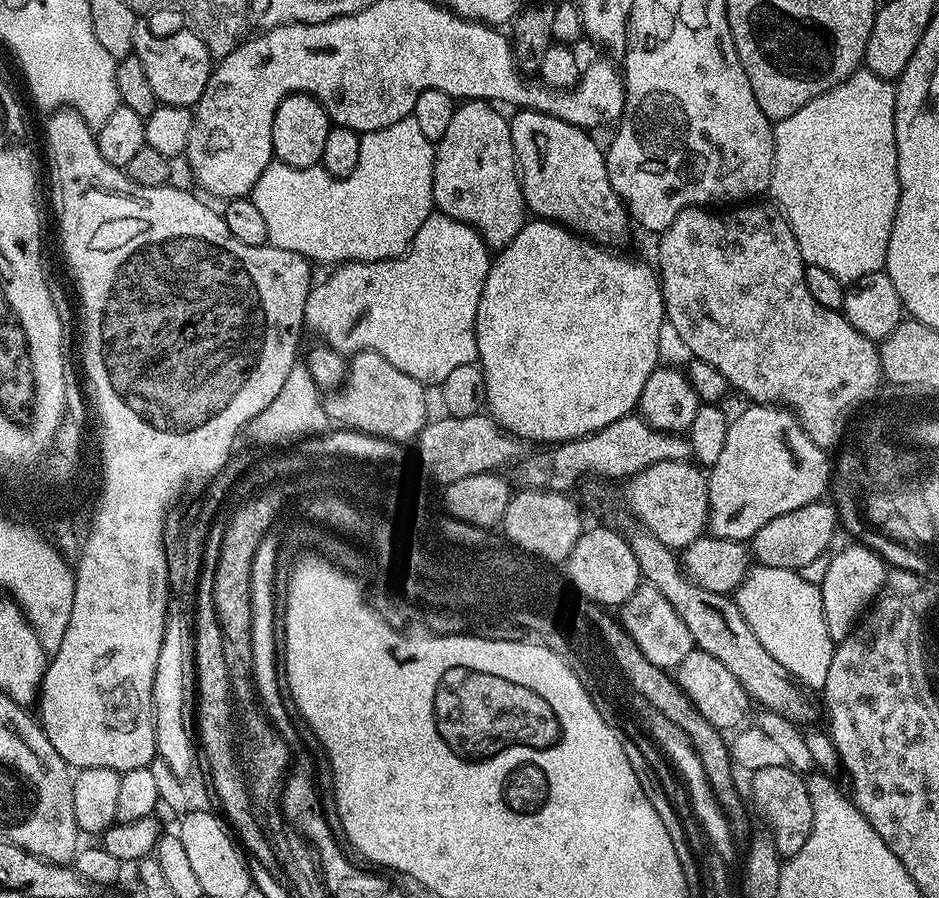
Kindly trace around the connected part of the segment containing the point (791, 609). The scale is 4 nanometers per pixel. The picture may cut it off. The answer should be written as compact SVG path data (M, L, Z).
M757 565L749 571L748 579L738 587L734 599L742 610L747 624L758 635L767 652L772 657L778 658L778 662L782 662L782 666L786 666L786 670L801 685L809 684L812 688L820 688L823 684L829 683L828 666L832 664L832 659L828 657L828 652L835 652L836 646L828 646L828 641L833 637L825 620L820 589L815 583L812 584L802 576L805 575L795 569Z

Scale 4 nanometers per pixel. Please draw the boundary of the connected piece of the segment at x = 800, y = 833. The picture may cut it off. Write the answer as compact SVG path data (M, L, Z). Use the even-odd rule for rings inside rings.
M784 764L770 765L768 768L753 771L750 776L752 796L756 799L761 814L768 819L768 824L772 827L770 837L784 858L799 854L802 846L806 846L814 826L814 806L808 793L809 781L804 781L794 769L788 767Z

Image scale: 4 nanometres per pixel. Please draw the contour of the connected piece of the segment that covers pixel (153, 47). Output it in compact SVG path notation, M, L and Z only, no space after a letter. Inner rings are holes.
M137 26L132 51L146 69L146 79L159 103L192 108L202 98L212 76L214 58L209 54L206 42L202 42L191 27L184 26L181 32L172 32L169 36L155 36L150 29Z

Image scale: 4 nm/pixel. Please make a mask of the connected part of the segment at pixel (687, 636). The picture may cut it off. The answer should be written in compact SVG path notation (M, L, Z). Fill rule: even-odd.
M641 583L634 595L619 609L619 623L634 638L636 645L646 654L654 666L665 670L675 670L694 651L692 635L686 626L680 609L652 584Z

